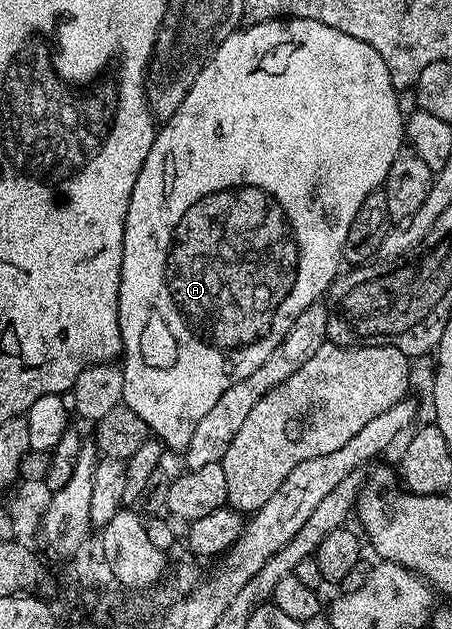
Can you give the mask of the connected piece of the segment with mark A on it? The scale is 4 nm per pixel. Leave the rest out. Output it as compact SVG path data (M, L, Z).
M283 17L233 31L214 50L200 77L196 77L192 89L188 89L184 105L157 128L152 149L140 169L140 177L136 177L126 214L118 324L122 338L120 366L124 377L122 403L132 409L132 413L140 413L163 444L169 439L186 439L190 443L196 425L200 425L200 417L205 417L208 409L212 409L236 381L244 381L256 373L256 369L268 361L272 349L284 341L296 317L329 292L331 283L340 274L338 266L344 263L344 237L348 237L352 217L356 217L360 205L364 205L364 197L385 184L392 161L403 150L404 110L398 99L400 95L392 85L388 65L384 65L384 57L380 57L372 45L356 41L356 37L348 37L348 33L340 33L340 29L332 29L320 21Z

